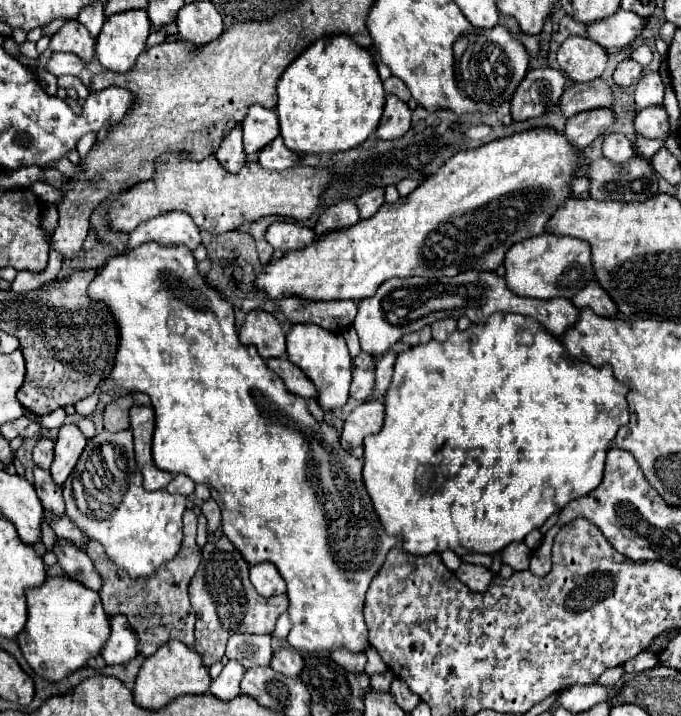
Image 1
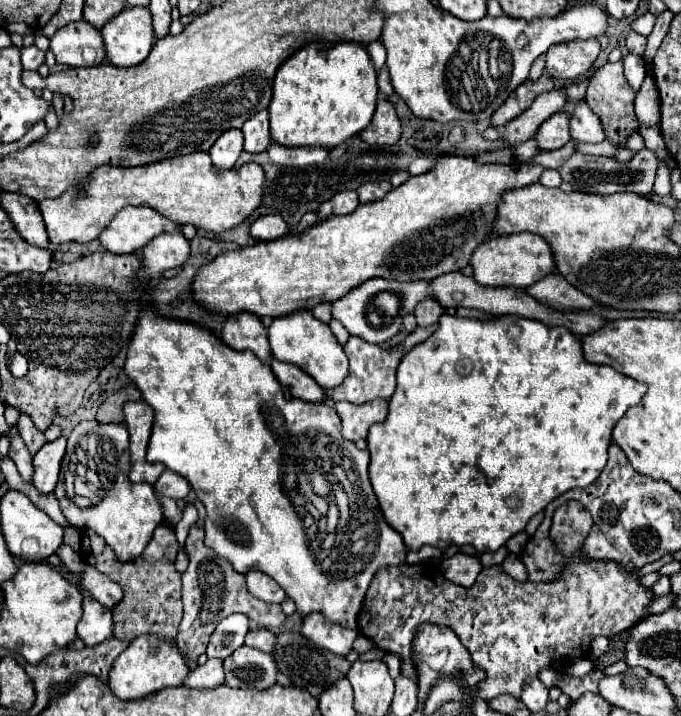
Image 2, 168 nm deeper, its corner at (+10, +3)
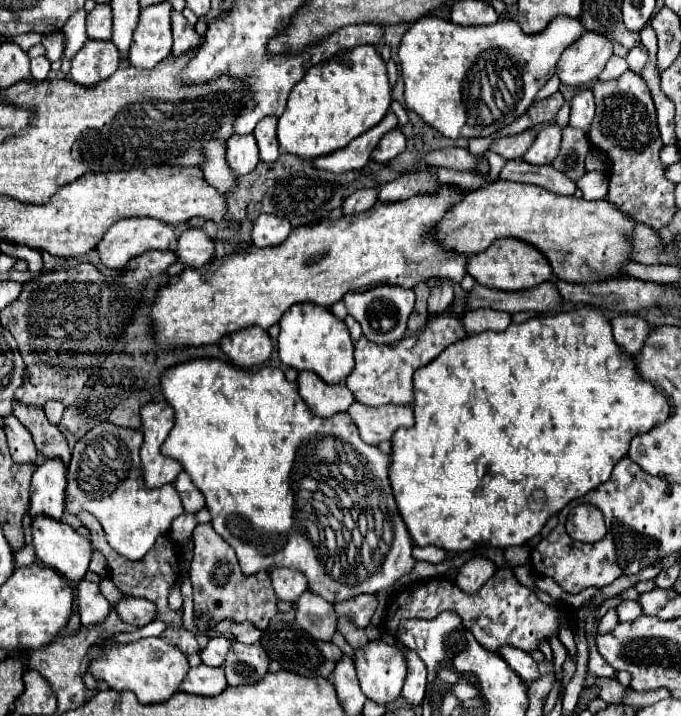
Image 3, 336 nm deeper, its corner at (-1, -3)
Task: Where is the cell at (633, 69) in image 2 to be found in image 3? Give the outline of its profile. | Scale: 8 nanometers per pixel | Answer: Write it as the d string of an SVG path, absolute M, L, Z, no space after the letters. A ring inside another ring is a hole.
M637 43L633 49L629 49L627 63L629 63L629 69L635 71L635 73L639 73L645 67L645 63L647 63L647 51L645 51L645 47L641 43Z

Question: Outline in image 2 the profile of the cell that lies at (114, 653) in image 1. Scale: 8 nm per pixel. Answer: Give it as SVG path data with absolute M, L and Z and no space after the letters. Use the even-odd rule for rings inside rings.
M84 593L84 615L78 623L78 637L84 641L84 645L96 647L114 637L112 625L112 611Z

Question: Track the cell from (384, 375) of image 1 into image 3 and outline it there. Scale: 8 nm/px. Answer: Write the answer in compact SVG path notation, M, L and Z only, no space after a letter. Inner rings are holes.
M477 309L465 313L463 323L471 331L471 335L481 331L505 331L511 323L511 315L493 309Z

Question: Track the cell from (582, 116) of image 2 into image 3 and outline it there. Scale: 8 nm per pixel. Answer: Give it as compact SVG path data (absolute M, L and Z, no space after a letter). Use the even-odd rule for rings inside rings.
M589 89L577 91L571 97L571 127L581 129L581 131L589 131L589 125L595 117L595 103L593 103L593 93Z

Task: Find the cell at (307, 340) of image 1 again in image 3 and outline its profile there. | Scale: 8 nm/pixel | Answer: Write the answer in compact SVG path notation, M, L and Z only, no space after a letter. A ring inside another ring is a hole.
M297 303L289 307L287 315L279 321L281 333L277 339L279 359L283 365L297 371L313 371L327 383L341 383L353 371L353 341L345 321L337 319L329 309L313 303Z

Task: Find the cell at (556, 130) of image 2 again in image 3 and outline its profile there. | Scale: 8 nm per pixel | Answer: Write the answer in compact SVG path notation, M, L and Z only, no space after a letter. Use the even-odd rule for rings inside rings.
M555 123L545 125L539 131L535 143L527 149L527 153L521 159L531 165L549 165L559 155L559 145L561 145L561 127Z

